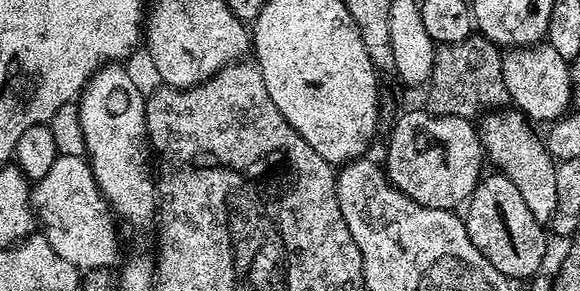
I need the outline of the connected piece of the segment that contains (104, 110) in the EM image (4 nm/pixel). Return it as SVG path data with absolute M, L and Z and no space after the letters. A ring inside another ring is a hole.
M119 62L102 65L78 96L84 150L88 164L108 206L121 220L140 227L157 218L158 196L154 167L148 164L150 144L144 116L146 95Z

